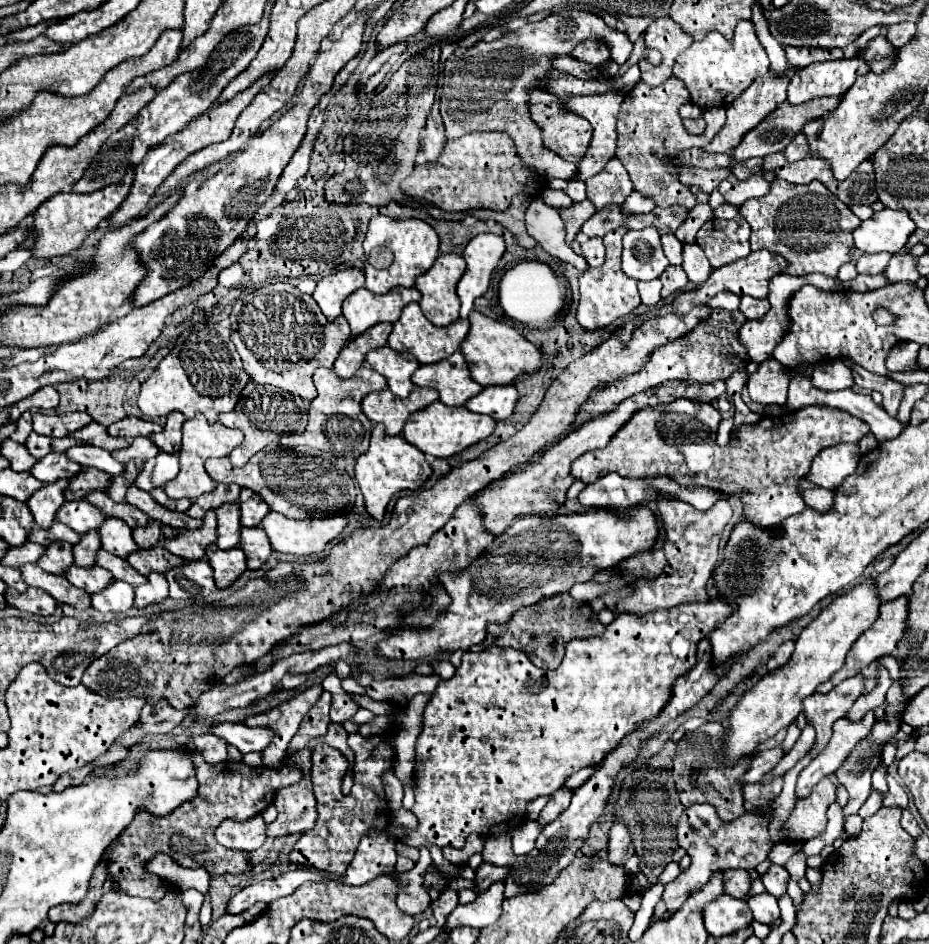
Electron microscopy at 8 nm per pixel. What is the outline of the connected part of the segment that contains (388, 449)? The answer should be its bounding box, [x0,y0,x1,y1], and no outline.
[354,424,432,520]

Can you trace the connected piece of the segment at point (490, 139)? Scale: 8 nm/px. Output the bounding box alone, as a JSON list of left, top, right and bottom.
[402,132,542,212]

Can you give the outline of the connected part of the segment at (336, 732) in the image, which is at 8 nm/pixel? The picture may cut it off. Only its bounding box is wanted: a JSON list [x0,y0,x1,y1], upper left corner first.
[320,724,354,760]

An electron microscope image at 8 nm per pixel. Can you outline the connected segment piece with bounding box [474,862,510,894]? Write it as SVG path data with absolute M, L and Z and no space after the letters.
M482 862L478 868L476 868L476 878L474 878L474 884L476 884L476 894L482 892L484 888L488 888L492 882L498 882L498 880L504 880L508 876L508 866L494 866L490 862Z

